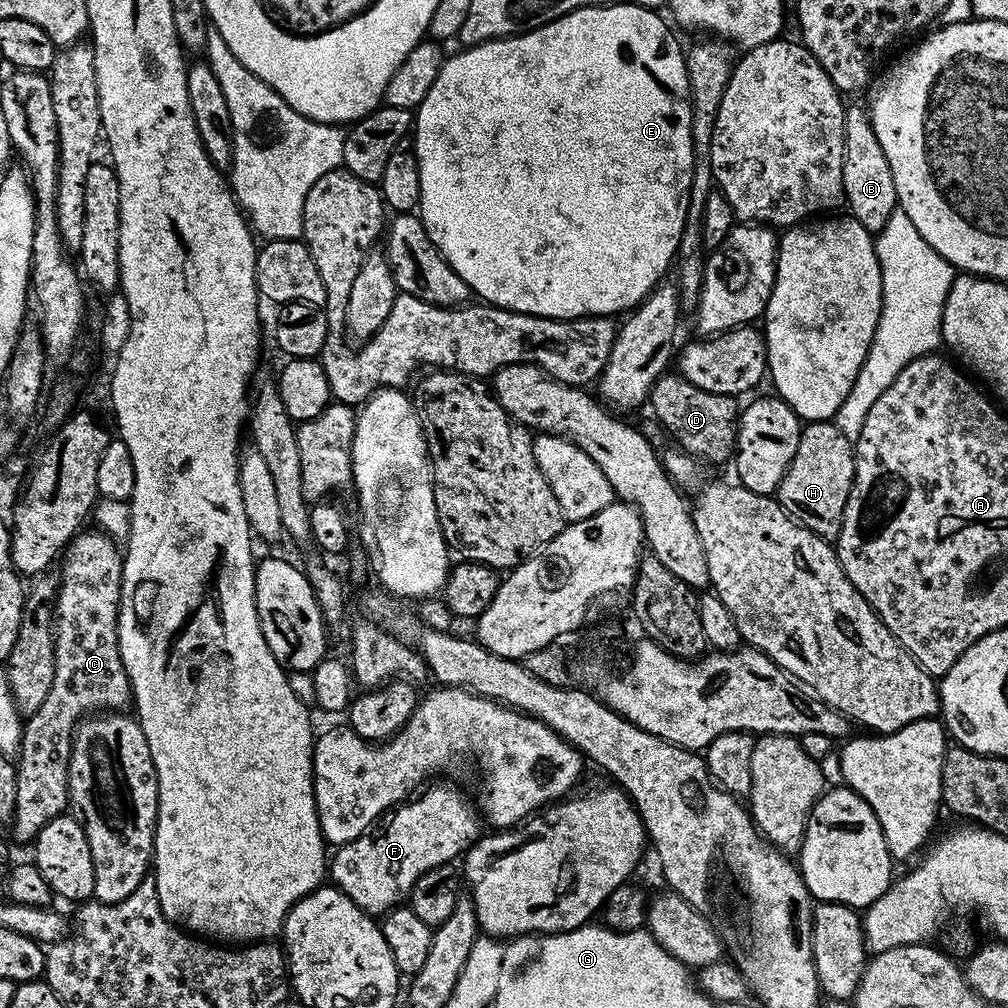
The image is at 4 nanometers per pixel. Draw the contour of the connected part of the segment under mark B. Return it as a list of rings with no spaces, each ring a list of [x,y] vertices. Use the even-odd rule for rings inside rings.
[[[845,107],[844,110],[844,165],[842,166],[842,182],[844,183],[843,203],[848,204],[847,211],[866,230],[879,234],[886,226],[890,214],[898,210],[896,191],[894,190],[894,174],[890,174],[890,162],[886,154],[882,154],[882,146],[878,146],[878,134],[874,134],[872,120],[868,116],[867,107]]]

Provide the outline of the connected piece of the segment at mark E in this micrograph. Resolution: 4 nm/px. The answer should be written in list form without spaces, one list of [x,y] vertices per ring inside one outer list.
[[[634,2],[628,4],[608,4],[605,8],[593,6],[590,8],[576,8],[564,16],[552,20],[549,24],[543,24],[537,28],[529,28],[527,32],[518,32],[515,36],[503,36],[500,40],[487,40],[484,44],[474,44],[465,47],[464,52],[457,56],[449,55],[445,59],[438,78],[434,78],[434,86],[430,86],[430,94],[422,98],[419,108],[414,112],[414,147],[418,158],[418,170],[420,171],[420,206],[418,215],[424,224],[426,234],[430,242],[442,254],[442,258],[463,280],[468,283],[469,289],[476,292],[481,301],[487,302],[498,308],[509,308],[512,312],[525,312],[531,316],[545,316],[555,320],[576,320],[580,316],[611,316],[616,312],[627,313],[633,310],[653,291],[657,285],[669,275],[676,259],[676,251],[680,245],[680,239],[684,233],[684,219],[688,213],[688,199],[692,189],[692,98],[688,87],[688,61],[685,49],[680,49],[674,33],[668,29],[669,21],[660,17],[659,11],[643,8]]]

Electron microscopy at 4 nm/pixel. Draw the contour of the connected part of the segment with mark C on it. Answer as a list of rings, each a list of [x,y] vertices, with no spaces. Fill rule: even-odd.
[[[81,530],[76,533],[75,536],[72,537],[72,541],[69,542],[68,547],[64,549],[62,553],[62,559],[59,561],[60,564],[60,584],[58,580],[58,587],[54,592],[54,635],[56,638],[56,649],[54,650],[54,686],[50,686],[50,694],[46,694],[46,702],[42,702],[42,706],[38,706],[38,710],[33,716],[27,717],[23,721],[22,731],[20,733],[20,751],[18,753],[18,759],[15,761],[16,765],[16,778],[18,784],[18,800],[16,802],[16,812],[13,813],[10,827],[12,827],[12,832],[17,836],[20,840],[28,840],[28,842],[35,841],[36,836],[42,830],[42,826],[46,826],[46,822],[50,822],[55,816],[61,815],[68,808],[68,759],[72,757],[72,733],[76,730],[76,725],[80,723],[81,720],[91,717],[93,714],[104,714],[109,710],[124,710],[127,706],[129,707],[130,701],[132,700],[132,687],[130,686],[130,682],[128,681],[128,675],[126,674],[126,670],[122,666],[122,658],[120,657],[120,647],[118,646],[118,610],[120,609],[120,587],[122,586],[122,570],[124,569],[124,557],[122,555],[122,548],[120,548],[115,539],[109,536],[106,532],[101,532],[99,530],[91,530],[92,532],[88,532],[89,530]]]

